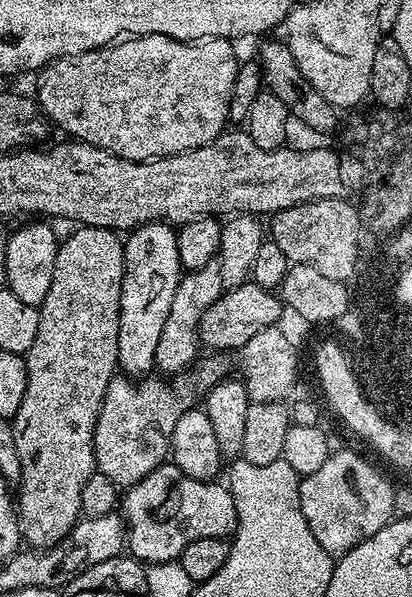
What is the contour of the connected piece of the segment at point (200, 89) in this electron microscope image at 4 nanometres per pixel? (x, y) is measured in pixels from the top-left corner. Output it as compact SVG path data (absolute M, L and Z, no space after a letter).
M147 34L146 36L130 35L128 38L118 39L116 42L104 48L92 48L79 54L61 56L40 69L37 80L37 92L35 99L44 115L54 125L62 124L70 132L74 141L82 144L93 144L97 148L105 148L111 154L122 156L125 160L146 161L162 156L174 156L180 152L187 152L190 148L201 148L204 144L210 144L216 136L226 131L230 123L229 103L233 101L233 87L235 86L235 74L239 70L239 59L233 53L233 48L228 39L206 38L203 40L176 40L163 34Z

